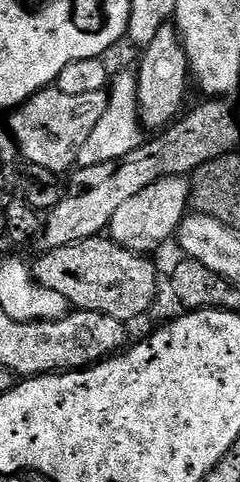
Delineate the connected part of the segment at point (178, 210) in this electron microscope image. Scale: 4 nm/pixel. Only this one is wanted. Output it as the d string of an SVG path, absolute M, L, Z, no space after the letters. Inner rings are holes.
M165 177L152 183L152 187L144 187L144 191L140 191L140 195L133 199L128 199L128 203L123 203L116 210L116 215L112 215L108 233L112 240L128 251L150 255L153 254L153 249L160 248L169 237L171 240L177 234L189 209L189 180L186 177Z

